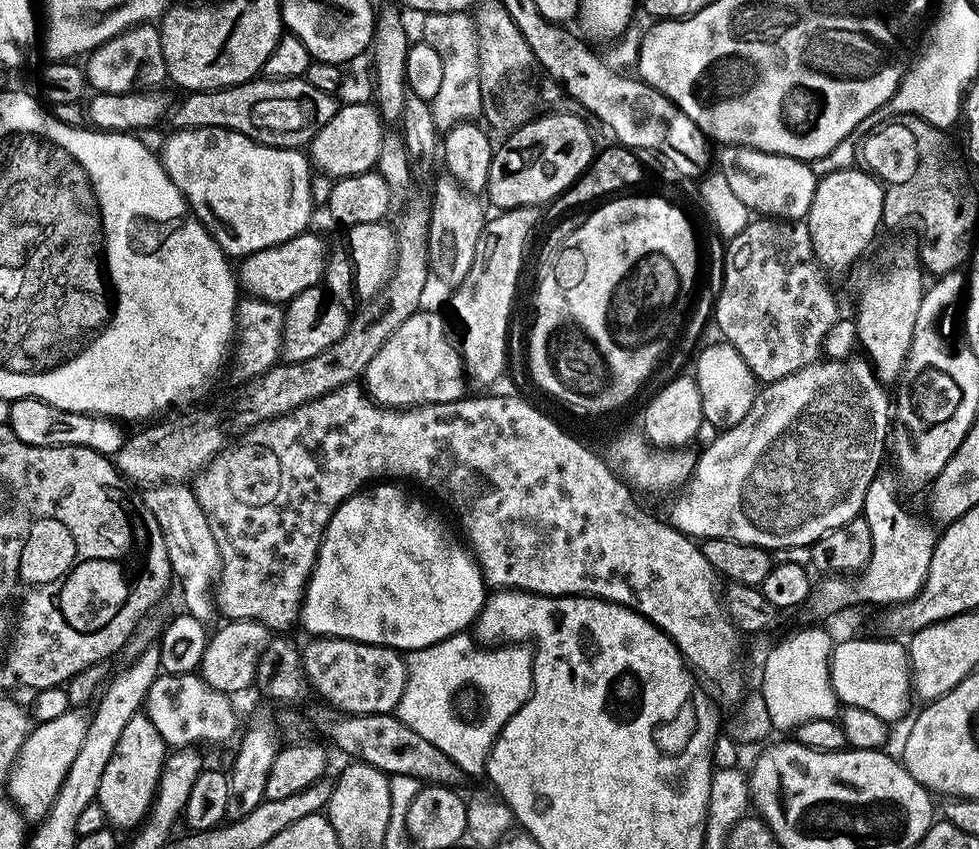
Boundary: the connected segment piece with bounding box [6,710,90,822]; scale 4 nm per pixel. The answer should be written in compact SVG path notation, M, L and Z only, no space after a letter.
M80 710L68 711L72 712L64 712L61 716L46 721L45 724L37 723L33 727L28 741L22 746L20 757L12 767L12 774L8 777L7 795L11 803L15 804L24 815L25 821L41 822L48 817L56 796L66 782L66 774L70 774L70 766L74 766L82 750L82 742L86 742L89 717L83 716L80 713L83 711Z

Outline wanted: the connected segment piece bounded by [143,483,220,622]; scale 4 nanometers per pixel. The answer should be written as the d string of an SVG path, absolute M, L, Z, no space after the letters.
M187 483L163 484L149 487L143 493L143 498L150 514L158 518L158 526L162 526L162 538L166 538L173 577L184 587L187 615L212 622L218 616L214 589L220 578L220 551L214 542L214 530L210 530L210 522L203 513L195 491Z

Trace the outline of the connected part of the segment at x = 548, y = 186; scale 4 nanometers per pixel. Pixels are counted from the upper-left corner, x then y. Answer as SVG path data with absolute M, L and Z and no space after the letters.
M556 112L553 116L537 115L501 144L504 145L501 148L499 145L492 157L486 193L487 203L492 203L500 212L539 209L553 203L580 180L598 151L591 130L578 117L567 116L564 112Z

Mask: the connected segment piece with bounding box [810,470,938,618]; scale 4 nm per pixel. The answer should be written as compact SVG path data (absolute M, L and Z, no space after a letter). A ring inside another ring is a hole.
M884 470L877 476L868 491L868 503L862 516L873 530L873 556L867 568L859 574L829 575L815 585L810 609L816 616L829 618L848 607L884 604L895 606L910 602L924 588L930 574L930 562L938 543L935 532L924 520L904 512L896 498L898 476L895 471ZM889 471L889 472L888 472Z

